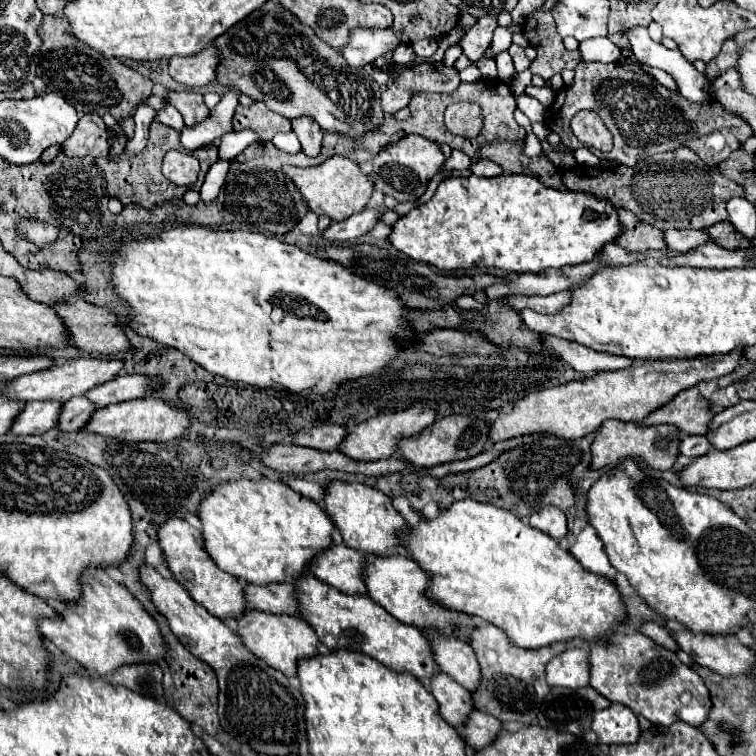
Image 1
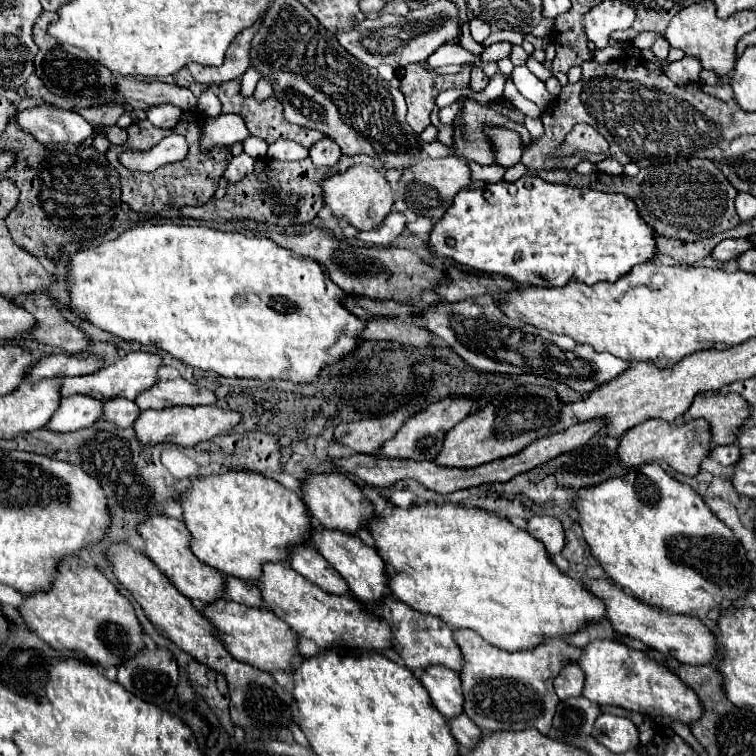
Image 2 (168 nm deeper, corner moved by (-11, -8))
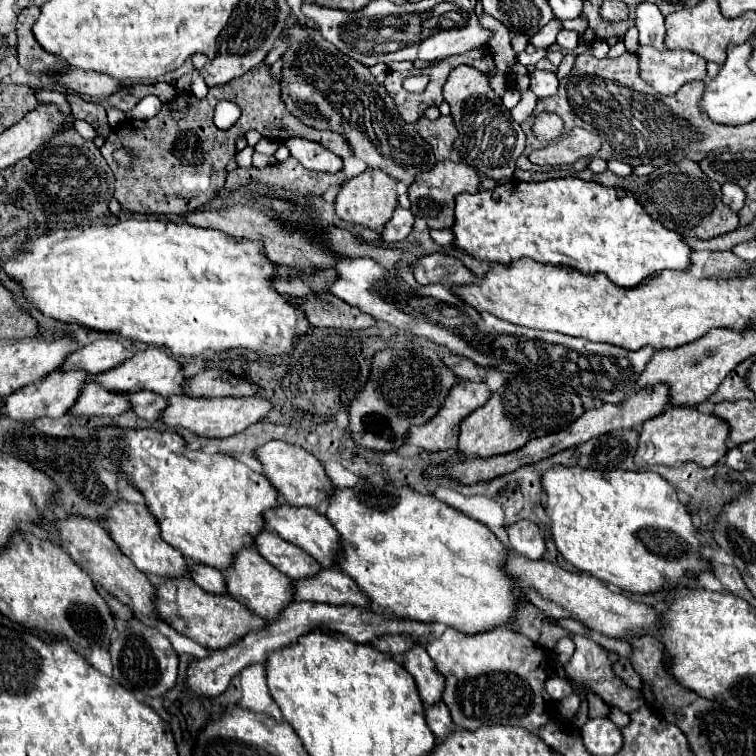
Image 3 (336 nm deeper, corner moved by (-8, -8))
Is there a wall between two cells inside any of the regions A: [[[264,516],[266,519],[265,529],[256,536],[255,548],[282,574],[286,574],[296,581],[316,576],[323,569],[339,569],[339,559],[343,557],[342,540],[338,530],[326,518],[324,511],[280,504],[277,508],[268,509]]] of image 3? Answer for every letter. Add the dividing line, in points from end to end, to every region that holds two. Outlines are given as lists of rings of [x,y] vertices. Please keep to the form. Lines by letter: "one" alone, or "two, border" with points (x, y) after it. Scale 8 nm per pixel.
A: two, border (265, 529), (274, 531), (281, 537), (299, 546), (323, 568)

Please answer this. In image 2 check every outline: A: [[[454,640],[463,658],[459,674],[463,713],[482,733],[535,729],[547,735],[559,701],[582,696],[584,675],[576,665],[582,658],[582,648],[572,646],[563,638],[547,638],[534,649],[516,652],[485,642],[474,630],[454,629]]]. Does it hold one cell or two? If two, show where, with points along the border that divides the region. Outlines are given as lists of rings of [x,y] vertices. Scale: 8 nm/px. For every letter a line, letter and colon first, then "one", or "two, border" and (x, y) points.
A: two, border (575, 663), (572, 662), (565, 665), (554, 678), (554, 692), (560, 699)

